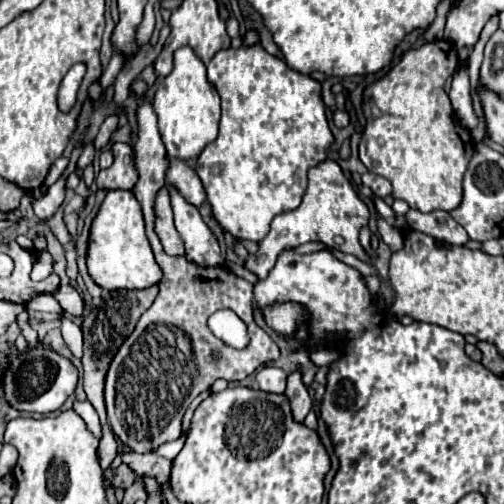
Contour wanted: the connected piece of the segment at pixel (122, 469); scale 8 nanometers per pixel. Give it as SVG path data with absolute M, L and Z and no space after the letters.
M120 464L116 470L108 470L108 480L110 480L110 484L114 486L114 488L128 488L128 486L132 486L134 482L136 482L136 474L126 466L126 464Z

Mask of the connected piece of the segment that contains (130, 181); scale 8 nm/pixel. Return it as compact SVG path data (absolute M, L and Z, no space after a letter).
M114 144L112 152L114 152L114 164L108 170L102 170L98 174L98 178L96 178L98 188L132 190L134 182L138 180L138 172L134 170L134 162L132 164L124 162L124 158L132 152L130 146L126 146L126 144Z

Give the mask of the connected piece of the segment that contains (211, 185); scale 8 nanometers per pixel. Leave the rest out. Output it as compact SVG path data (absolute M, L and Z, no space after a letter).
M260 44L216 52L208 62L208 80L222 98L222 120L218 138L198 156L196 174L202 180L206 200L218 224L238 240L260 242L268 234L276 214L298 208L306 192L306 172L324 162L334 144L322 100L322 86L314 78L290 70L286 62L270 56Z

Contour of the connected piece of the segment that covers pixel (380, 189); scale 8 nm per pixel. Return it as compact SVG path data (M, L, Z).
M372 172L362 174L362 184L366 184L378 198L384 198L392 192L392 184L384 176L378 176L378 174L372 174Z

